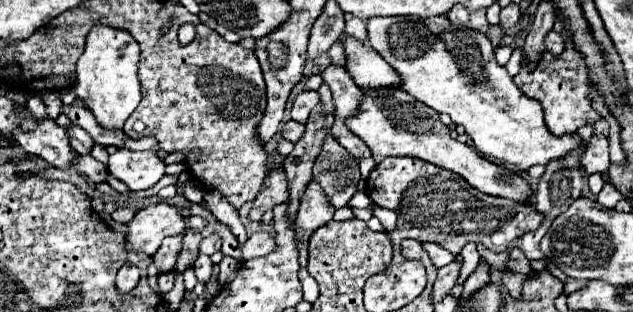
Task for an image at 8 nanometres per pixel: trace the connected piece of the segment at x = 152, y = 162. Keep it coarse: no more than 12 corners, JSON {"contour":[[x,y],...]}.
{"contour":[[120,148],[108,172],[132,192],[152,188],[166,172],[156,152]]}

